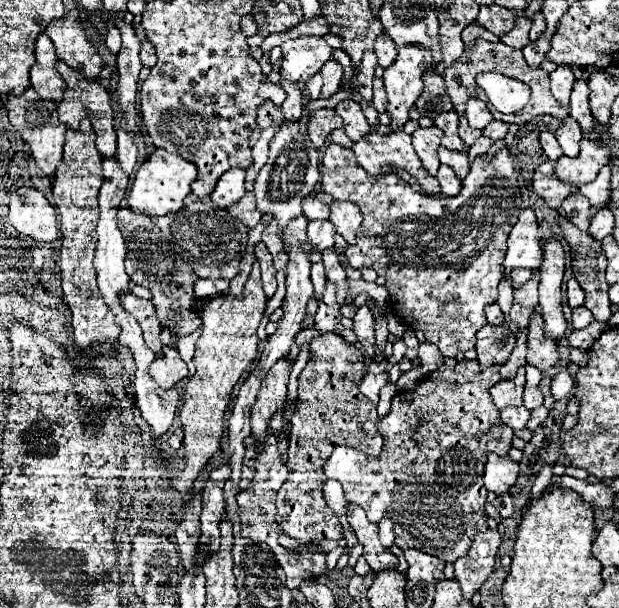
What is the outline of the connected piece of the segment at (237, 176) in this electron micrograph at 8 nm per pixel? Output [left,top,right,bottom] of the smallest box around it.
[210,168,244,208]

